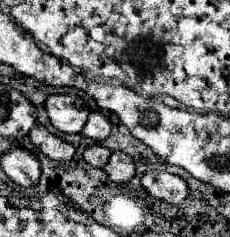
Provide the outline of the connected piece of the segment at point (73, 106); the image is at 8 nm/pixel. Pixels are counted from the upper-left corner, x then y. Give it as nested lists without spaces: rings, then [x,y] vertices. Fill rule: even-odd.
[[[50,95],[44,107],[50,123],[62,133],[80,133],[90,113],[78,95]]]

